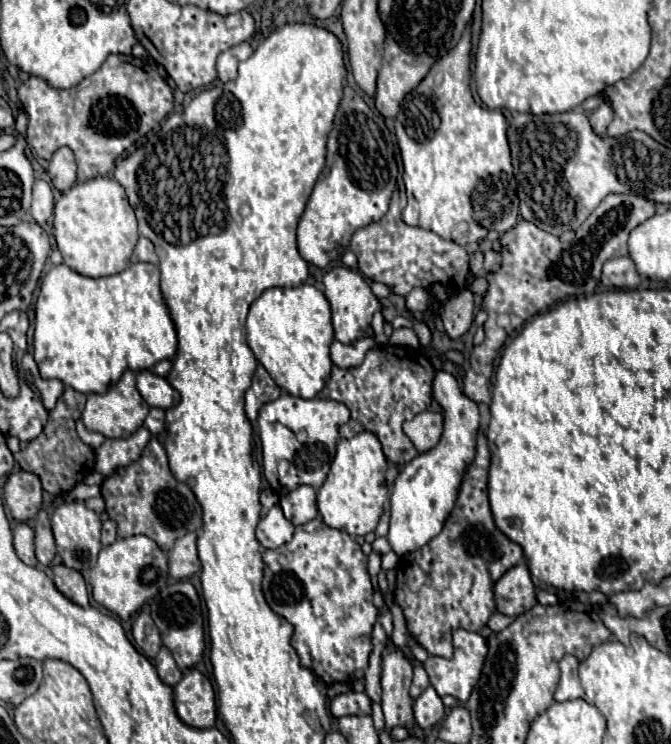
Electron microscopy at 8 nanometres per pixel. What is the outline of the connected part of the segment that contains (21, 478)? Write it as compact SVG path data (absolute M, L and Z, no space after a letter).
M15 472L5 482L5 502L17 522L31 520L41 508L41 482L33 472Z

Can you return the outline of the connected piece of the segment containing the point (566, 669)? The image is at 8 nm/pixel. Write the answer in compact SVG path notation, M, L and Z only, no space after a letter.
M565 656L561 662L561 682L555 690L555 700L557 702L565 702L565 700L584 699L585 692L581 688L581 681L577 676L577 666L579 660L575 656Z

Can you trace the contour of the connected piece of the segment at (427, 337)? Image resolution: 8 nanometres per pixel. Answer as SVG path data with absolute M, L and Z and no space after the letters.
M415 322L413 330L415 330L419 342L421 342L421 348L425 348L425 346L431 342L431 330L427 328L425 322Z

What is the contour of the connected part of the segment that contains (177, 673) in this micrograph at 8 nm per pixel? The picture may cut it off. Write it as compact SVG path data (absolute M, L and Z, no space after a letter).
M161 646L159 654L155 656L155 666L157 666L159 678L161 678L165 684L169 684L169 686L175 686L175 684L181 680L181 676L183 676L181 670L177 668L177 664L175 664L171 652L169 652L165 646Z

